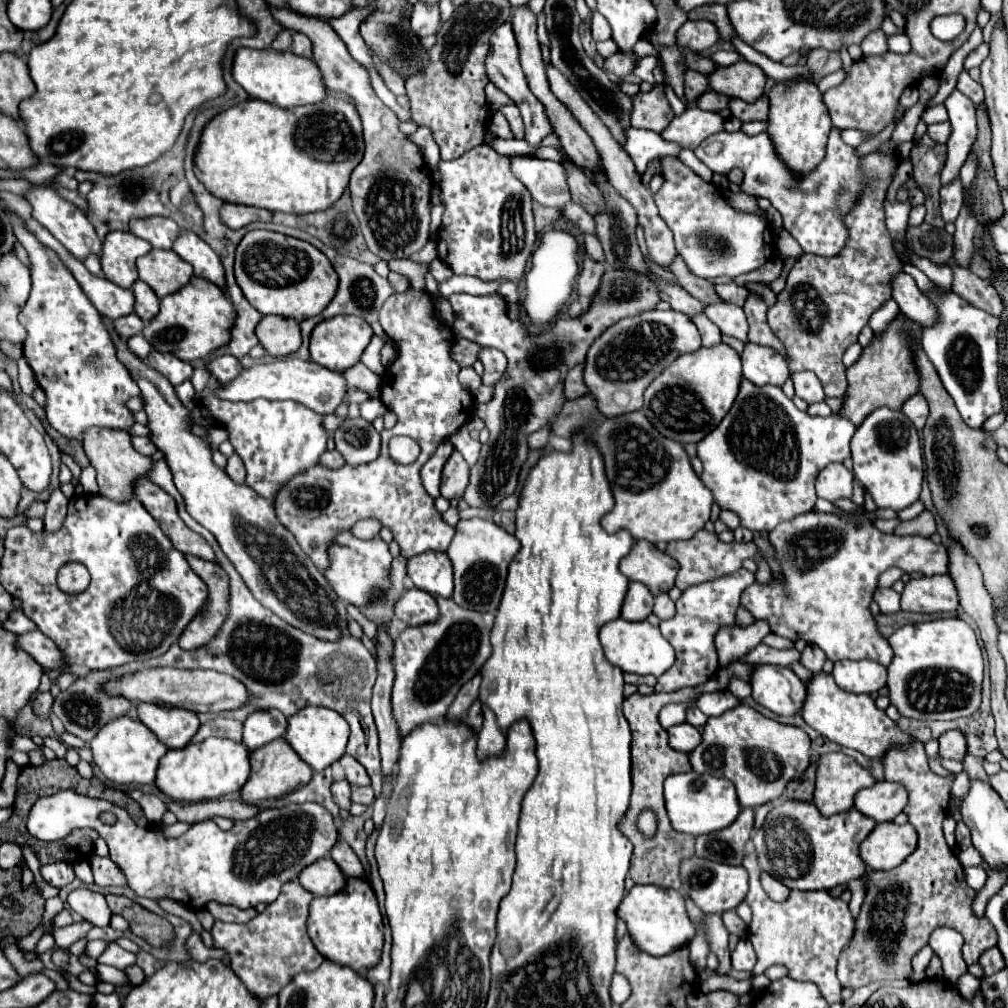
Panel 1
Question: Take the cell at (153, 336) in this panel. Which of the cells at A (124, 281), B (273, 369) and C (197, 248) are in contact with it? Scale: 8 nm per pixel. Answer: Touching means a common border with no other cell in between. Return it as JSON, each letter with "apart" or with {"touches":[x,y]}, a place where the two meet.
{"A":"apart","B":"apart","C":{"touches":[209,281]}}

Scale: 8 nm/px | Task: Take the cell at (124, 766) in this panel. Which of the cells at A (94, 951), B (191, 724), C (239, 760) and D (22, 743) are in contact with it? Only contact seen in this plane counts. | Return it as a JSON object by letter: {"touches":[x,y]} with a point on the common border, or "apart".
{"A":"apart","B":{"touches":[152,732]},"C":{"touches":[158,765]},"D":"apart"}

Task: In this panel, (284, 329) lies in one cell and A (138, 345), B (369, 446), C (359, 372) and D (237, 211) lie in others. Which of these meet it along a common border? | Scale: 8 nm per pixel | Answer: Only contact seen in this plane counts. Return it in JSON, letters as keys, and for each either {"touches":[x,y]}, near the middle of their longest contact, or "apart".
{"A":"apart","B":"apart","C":"apart","D":"apart"}

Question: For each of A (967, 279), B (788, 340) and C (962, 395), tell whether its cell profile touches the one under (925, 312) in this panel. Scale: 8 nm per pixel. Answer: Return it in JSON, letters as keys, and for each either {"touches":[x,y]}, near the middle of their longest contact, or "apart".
{"A":"apart","B":{"touches":[891,282]},"C":{"touches":[936,309]}}

